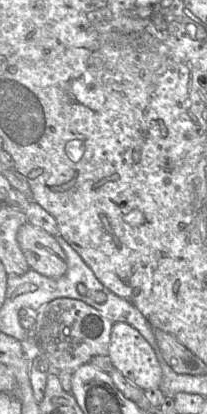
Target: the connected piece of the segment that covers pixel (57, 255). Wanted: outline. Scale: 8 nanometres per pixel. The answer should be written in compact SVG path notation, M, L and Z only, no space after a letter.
M26 223L20 228L17 240L30 269L52 279L65 275L67 257L54 236Z

